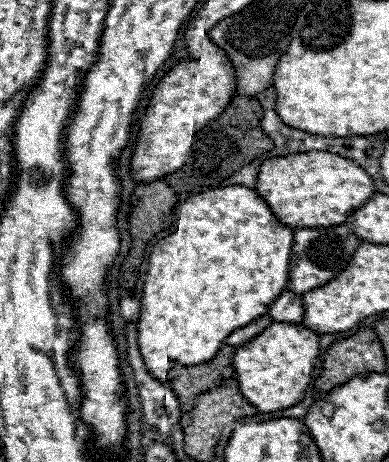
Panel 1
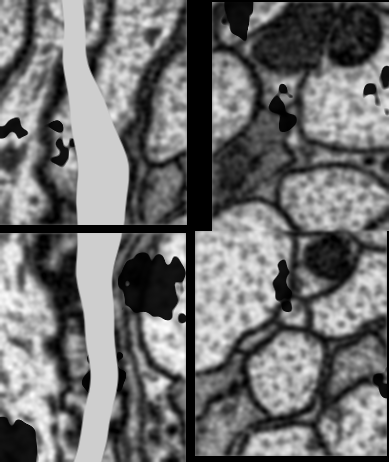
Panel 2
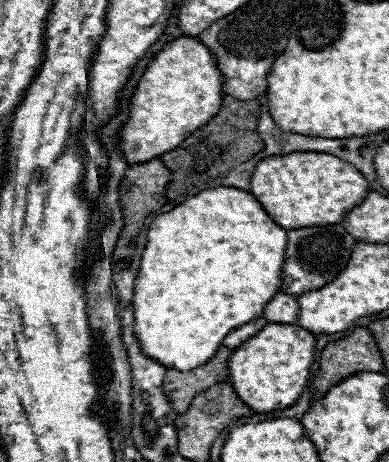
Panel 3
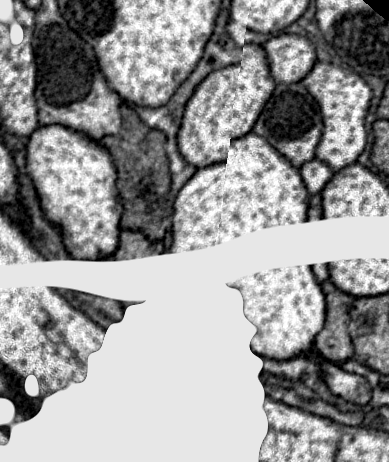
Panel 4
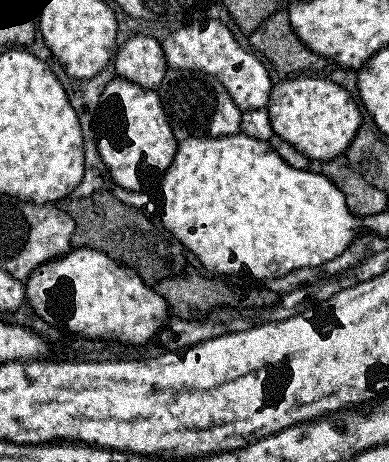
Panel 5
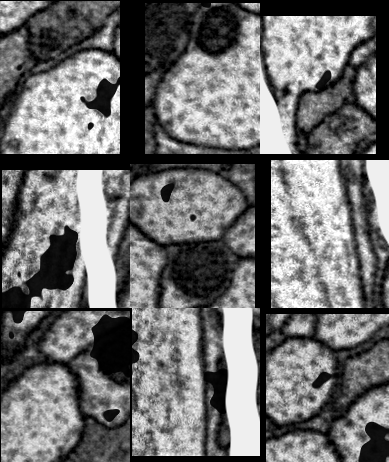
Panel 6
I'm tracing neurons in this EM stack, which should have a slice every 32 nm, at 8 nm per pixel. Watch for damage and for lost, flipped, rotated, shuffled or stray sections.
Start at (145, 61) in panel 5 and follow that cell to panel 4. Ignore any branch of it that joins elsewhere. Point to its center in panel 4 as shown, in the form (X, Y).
(292, 56)

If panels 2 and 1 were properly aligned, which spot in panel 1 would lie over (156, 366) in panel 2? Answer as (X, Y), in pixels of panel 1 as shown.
(152, 378)

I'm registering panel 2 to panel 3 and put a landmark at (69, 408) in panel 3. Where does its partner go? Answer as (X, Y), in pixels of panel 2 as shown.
(44, 398)

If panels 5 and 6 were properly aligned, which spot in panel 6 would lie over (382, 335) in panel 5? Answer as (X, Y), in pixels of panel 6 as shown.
(297, 237)

